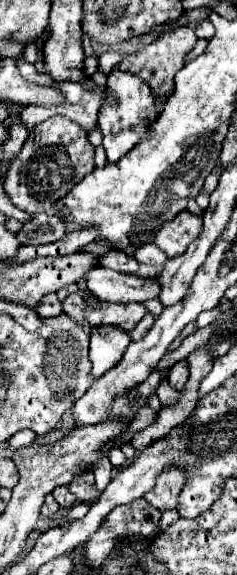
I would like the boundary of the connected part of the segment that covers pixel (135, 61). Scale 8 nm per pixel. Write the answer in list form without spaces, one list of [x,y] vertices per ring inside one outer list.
[[[188,26],[186,28],[176,28],[176,30],[168,32],[168,34],[164,34],[162,38],[158,38],[156,42],[148,44],[144,50],[124,56],[122,62],[116,68],[120,68],[122,72],[130,72],[130,74],[140,76],[142,80],[146,80],[150,84],[150,88],[154,90],[156,96],[158,94],[166,96],[174,88],[176,72],[184,68],[184,56],[196,46],[196,42],[198,42],[198,38],[196,38],[194,28],[188,28]]]

